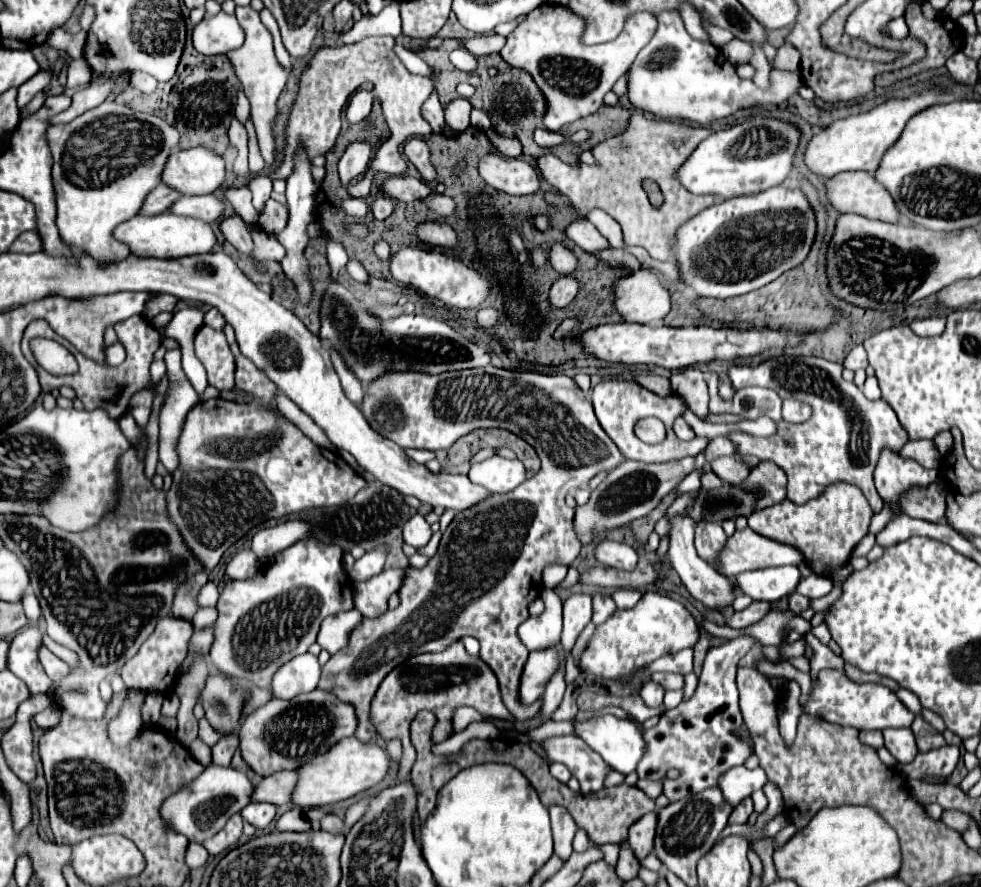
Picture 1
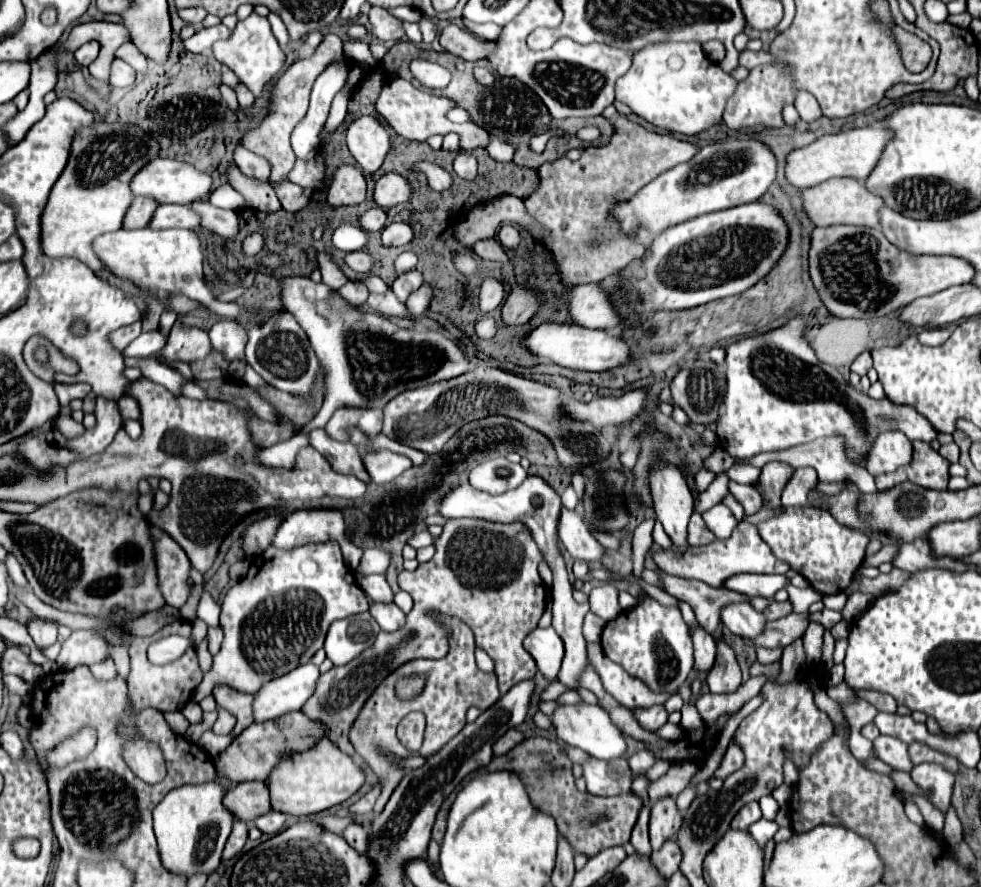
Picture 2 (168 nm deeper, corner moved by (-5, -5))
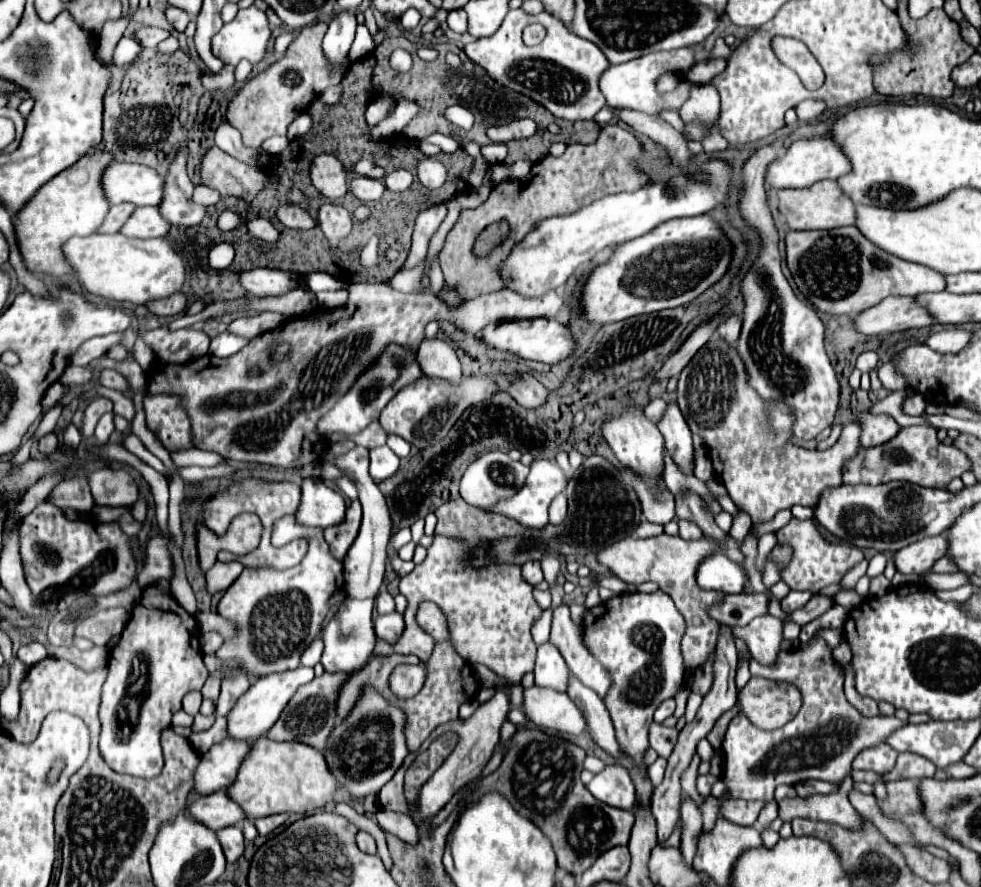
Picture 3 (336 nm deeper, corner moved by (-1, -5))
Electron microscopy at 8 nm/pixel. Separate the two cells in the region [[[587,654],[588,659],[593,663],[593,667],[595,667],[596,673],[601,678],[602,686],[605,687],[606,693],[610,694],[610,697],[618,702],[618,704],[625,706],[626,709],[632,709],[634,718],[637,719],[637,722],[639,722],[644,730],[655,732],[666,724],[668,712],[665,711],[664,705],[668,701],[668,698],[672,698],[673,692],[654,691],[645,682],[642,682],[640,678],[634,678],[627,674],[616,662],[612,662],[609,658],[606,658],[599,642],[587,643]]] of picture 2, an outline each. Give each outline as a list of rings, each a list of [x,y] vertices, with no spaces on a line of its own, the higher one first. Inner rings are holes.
[[[587,643],[588,659],[593,663],[601,678],[606,693],[626,709],[649,707],[653,704],[665,705],[673,692],[657,692],[649,688],[640,678],[625,672],[616,662],[606,658],[600,643]]]
[[[653,704],[649,707],[635,707],[632,709],[632,714],[640,726],[650,732],[660,729],[668,721],[668,712],[661,704]]]

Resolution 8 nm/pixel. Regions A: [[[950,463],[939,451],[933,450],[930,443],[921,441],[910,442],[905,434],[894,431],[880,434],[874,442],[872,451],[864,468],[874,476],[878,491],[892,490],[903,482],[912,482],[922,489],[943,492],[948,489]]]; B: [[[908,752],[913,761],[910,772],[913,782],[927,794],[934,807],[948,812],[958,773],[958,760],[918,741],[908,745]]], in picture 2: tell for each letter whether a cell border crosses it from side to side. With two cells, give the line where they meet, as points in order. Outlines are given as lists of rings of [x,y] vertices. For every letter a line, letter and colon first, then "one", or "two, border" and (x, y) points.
A: two, border (912, 443), (911, 461), (891, 472), (875, 477)
B: two, border (913, 765), (923, 762), (939, 763), (955, 773)

